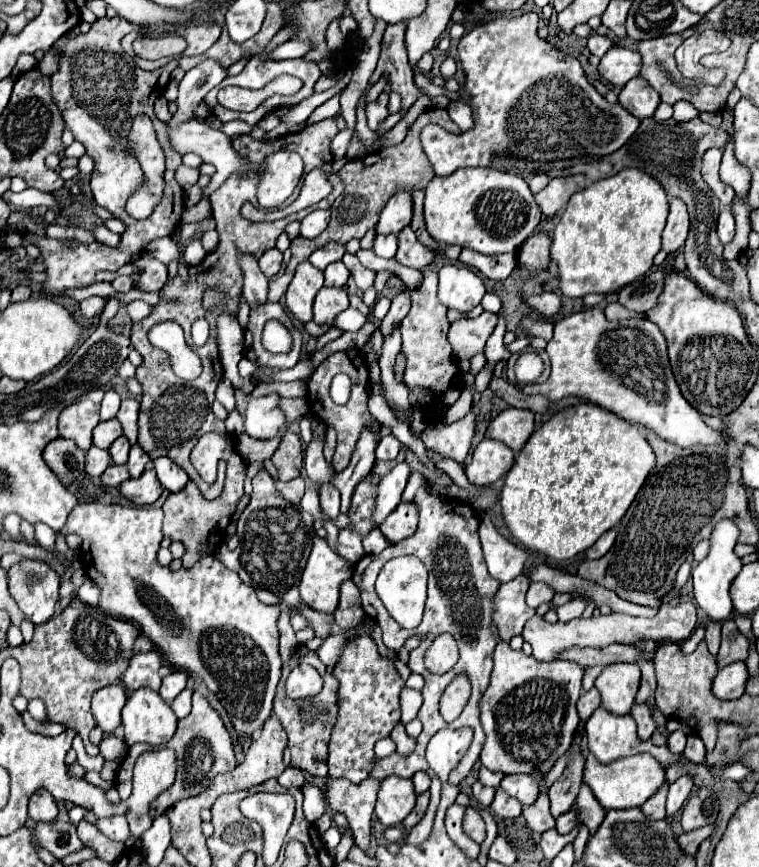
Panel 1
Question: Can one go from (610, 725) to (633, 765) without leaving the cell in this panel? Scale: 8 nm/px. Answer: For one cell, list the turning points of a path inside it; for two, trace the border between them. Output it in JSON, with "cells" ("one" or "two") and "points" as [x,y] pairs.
{"cells":"two","points":[[589,753],[592,753],[602,764],[613,762],[618,758],[633,756],[634,754],[648,753],[652,754],[666,769]]}

